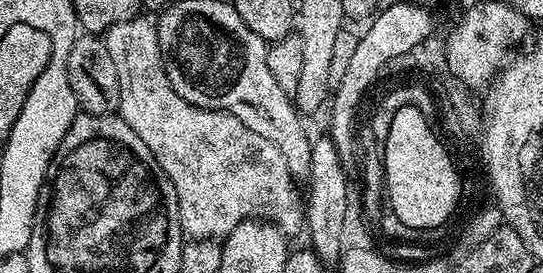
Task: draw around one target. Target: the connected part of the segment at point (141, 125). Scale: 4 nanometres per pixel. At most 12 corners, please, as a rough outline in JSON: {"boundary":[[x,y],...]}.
{"boundary":[[157,28],[103,37],[119,116],[171,180],[186,239],[302,229],[271,140],[183,100]]}

